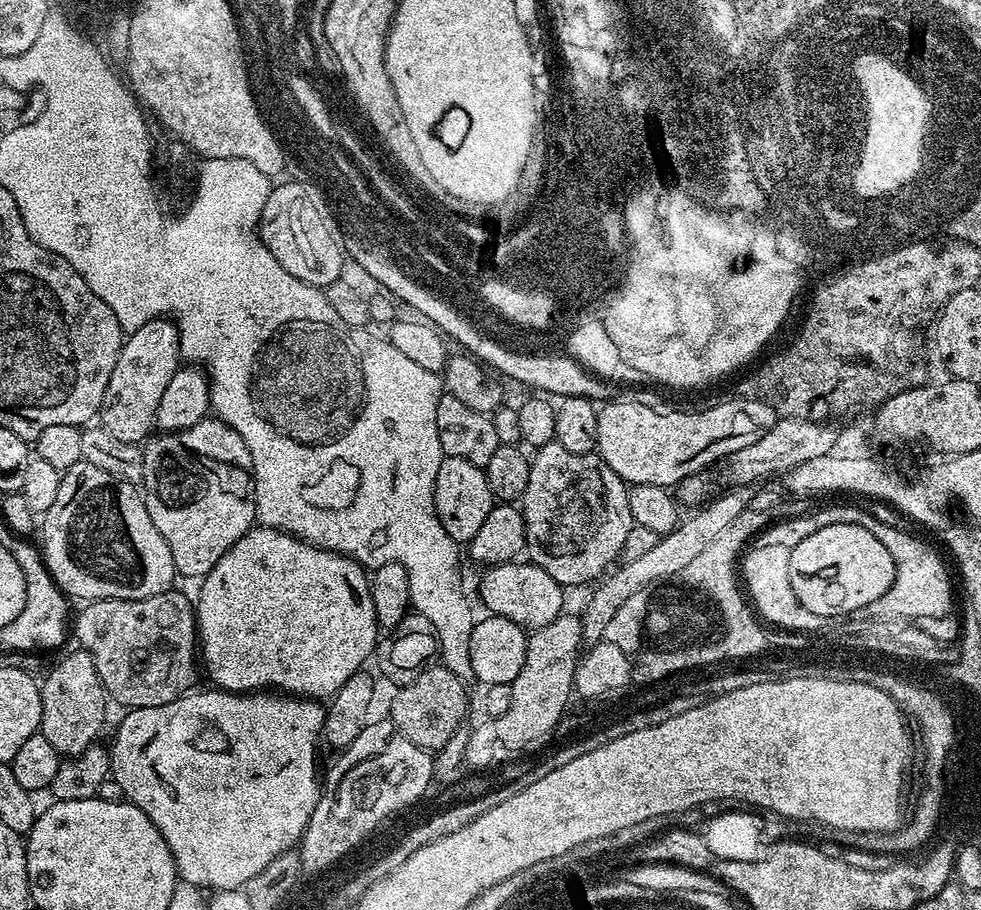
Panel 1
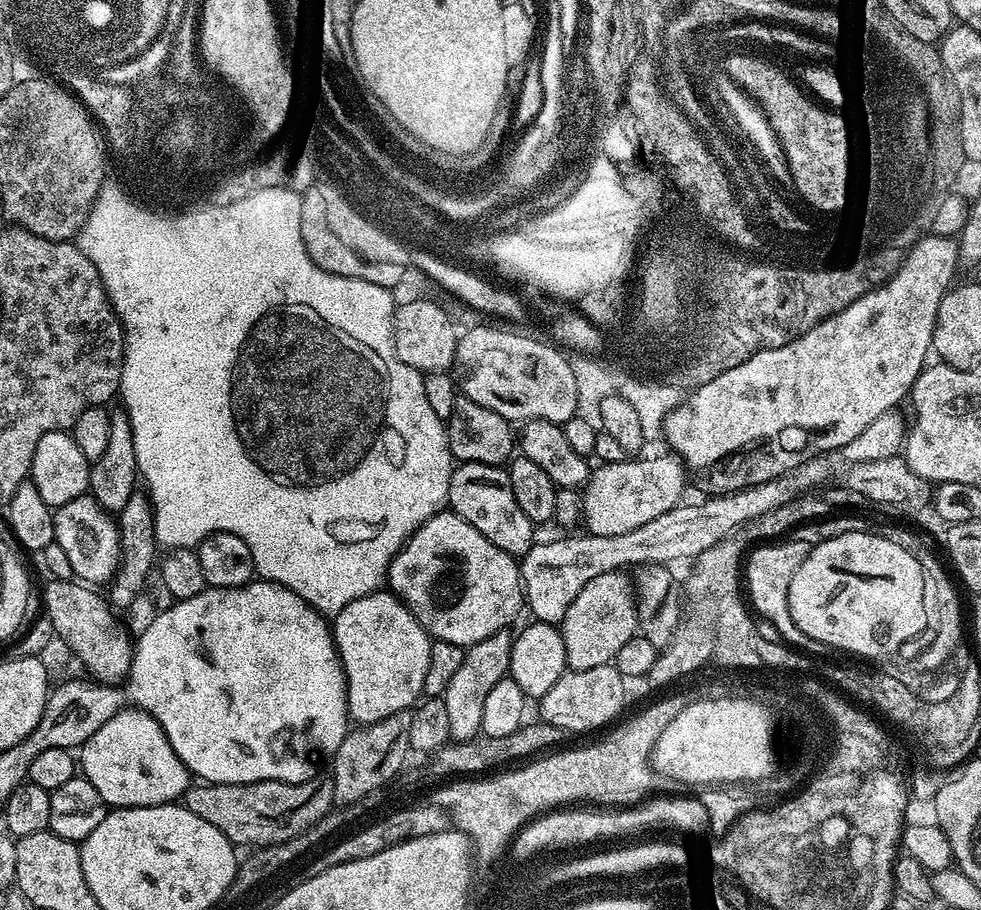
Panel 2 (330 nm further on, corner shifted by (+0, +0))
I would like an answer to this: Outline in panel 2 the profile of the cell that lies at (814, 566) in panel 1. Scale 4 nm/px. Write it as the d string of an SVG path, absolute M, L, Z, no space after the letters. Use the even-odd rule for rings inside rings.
M872 530L838 534L826 542L811 545L798 570L794 570L788 587L790 618L794 618L794 626L812 641L832 650L841 648L856 656L869 656L869 661L876 662L879 656L900 652L909 640L921 635L924 628L923 584L922 566L900 546L876 536Z

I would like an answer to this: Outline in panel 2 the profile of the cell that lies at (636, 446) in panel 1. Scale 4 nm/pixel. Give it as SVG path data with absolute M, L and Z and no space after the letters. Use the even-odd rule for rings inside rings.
M923 235L909 249L900 268L889 276L884 284L870 289L866 294L862 294L862 298L850 302L850 306L846 306L840 312L835 312L833 316L827 316L810 330L806 330L800 336L795 336L790 342L777 348L762 348L746 358L741 365L727 370L724 374L719 374L718 378L697 388L696 391L689 391L686 398L681 399L677 407L670 410L668 416L665 417L662 431L663 442L668 443L672 447L669 449L684 461L685 469L689 473L697 472L700 476L708 475L708 480L712 484L718 483L724 476L725 482L733 489L749 488L751 484L764 484L767 480L791 472L793 468L797 468L799 464L804 464L807 460L815 460L828 454L824 452L832 452L835 448L836 451L844 449L850 442L854 442L854 438L858 438L858 434L862 434L862 430L866 430L866 426L870 426L870 422L874 422L874 418L878 418L878 414L895 409L896 403L903 396L905 399L911 393L912 384L918 378L920 371L926 367L926 361L929 359L927 356L930 356L934 322L938 318L938 306L949 288L953 287L957 279L955 278L956 267L961 267L961 264L960 246L953 237Z

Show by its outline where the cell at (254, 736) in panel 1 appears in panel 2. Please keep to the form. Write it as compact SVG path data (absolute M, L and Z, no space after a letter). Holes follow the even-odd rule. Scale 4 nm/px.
M125 706L106 721L78 752L78 768L84 779L102 794L105 805L113 808L145 808L162 806L179 801L190 787L190 773L183 762L174 754L162 726L149 712L142 712L135 706Z

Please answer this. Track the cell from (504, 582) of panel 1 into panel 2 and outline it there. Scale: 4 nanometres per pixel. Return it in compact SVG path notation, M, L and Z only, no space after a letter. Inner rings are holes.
M441 510L437 512L435 516L428 519L428 521L396 551L392 561L388 564L386 584L392 595L400 599L401 602L410 609L416 621L421 624L424 631L428 633L433 641L441 640L442 642L450 642L465 650L471 648L472 645L478 642L482 642L486 638L490 638L496 632L505 631L505 629L509 627L508 623L519 614L520 608L522 612L522 585L520 583L520 565L517 557L498 550L498 546L494 546L494 542L490 542L482 534L478 534L478 530L474 530L474 526L470 526L470 522L458 518L458 514L451 510Z

